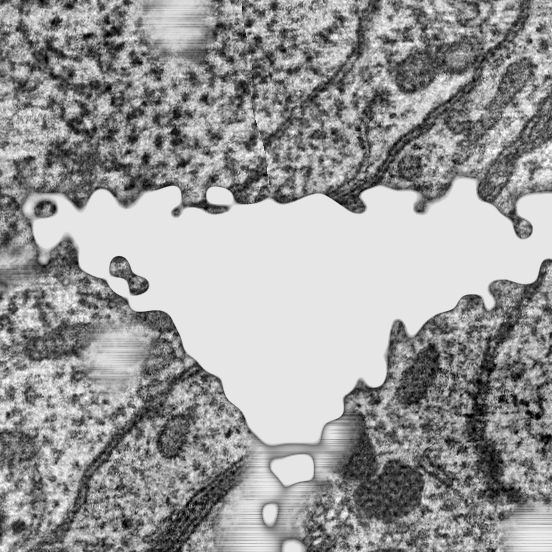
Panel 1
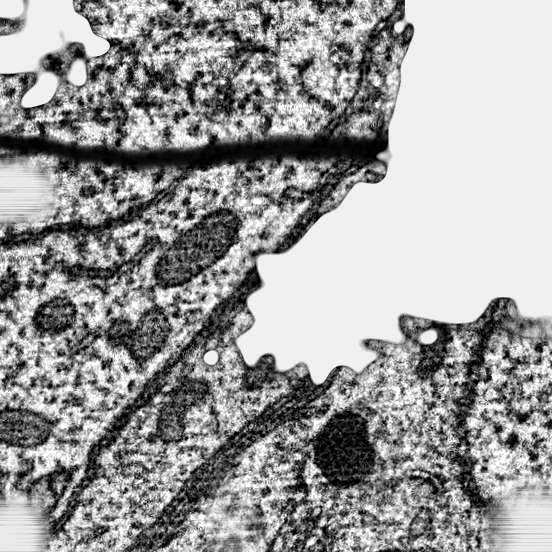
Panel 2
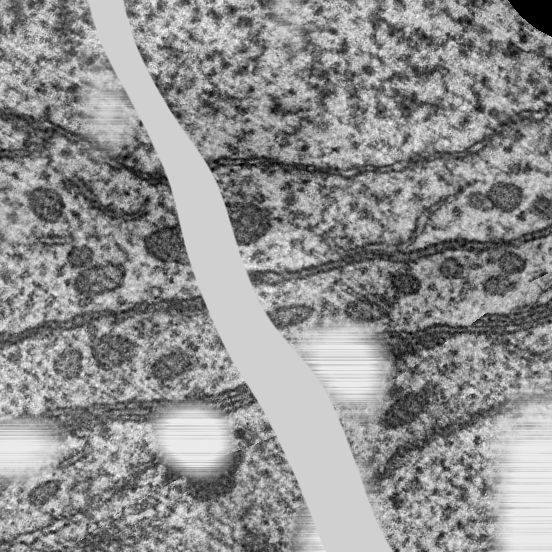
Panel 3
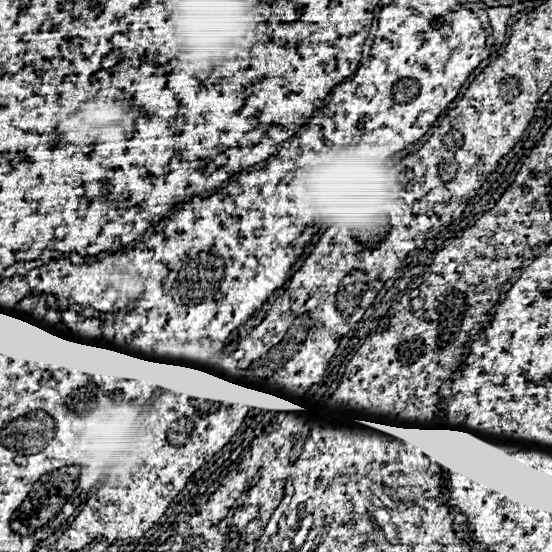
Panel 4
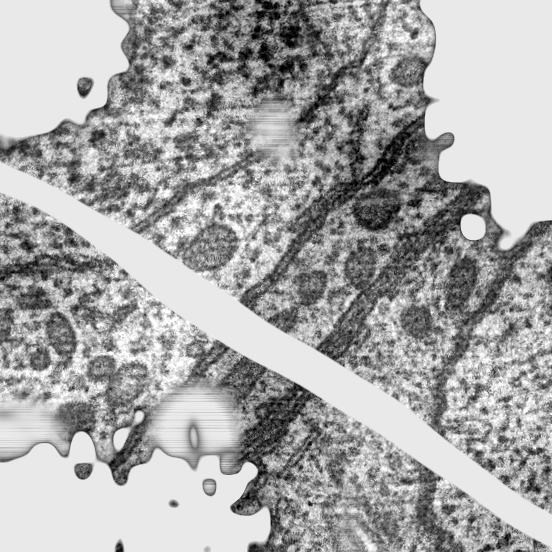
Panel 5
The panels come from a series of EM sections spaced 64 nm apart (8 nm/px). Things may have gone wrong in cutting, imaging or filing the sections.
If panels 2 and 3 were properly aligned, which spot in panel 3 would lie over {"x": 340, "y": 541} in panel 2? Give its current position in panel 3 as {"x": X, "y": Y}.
{"x": 158, "y": 541}

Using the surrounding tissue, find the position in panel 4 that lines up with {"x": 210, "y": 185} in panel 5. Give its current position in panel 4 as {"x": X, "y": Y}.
{"x": 201, "y": 202}

